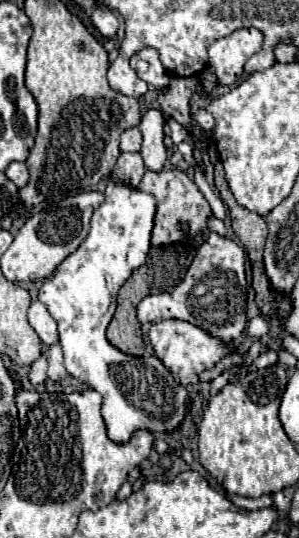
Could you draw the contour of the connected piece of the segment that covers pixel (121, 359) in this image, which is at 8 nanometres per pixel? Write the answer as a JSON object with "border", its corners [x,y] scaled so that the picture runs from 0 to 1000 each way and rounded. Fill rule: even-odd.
{"border":[[[365,325],[351,374],[304,403],[291,444],[164,519],[144,522],[130,537],[130,559],[197,604],[197,638],[217,656],[231,697],[298,712],[298,719],[344,734],[338,768],[358,790],[358,809],[391,823],[425,820],[452,797],[498,797],[512,805],[579,801],[612,783],[625,753],[619,719],[518,660],[418,660],[351,630],[351,612],[385,582],[398,533],[492,481],[518,392],[525,370],[505,359],[465,355]]]}

